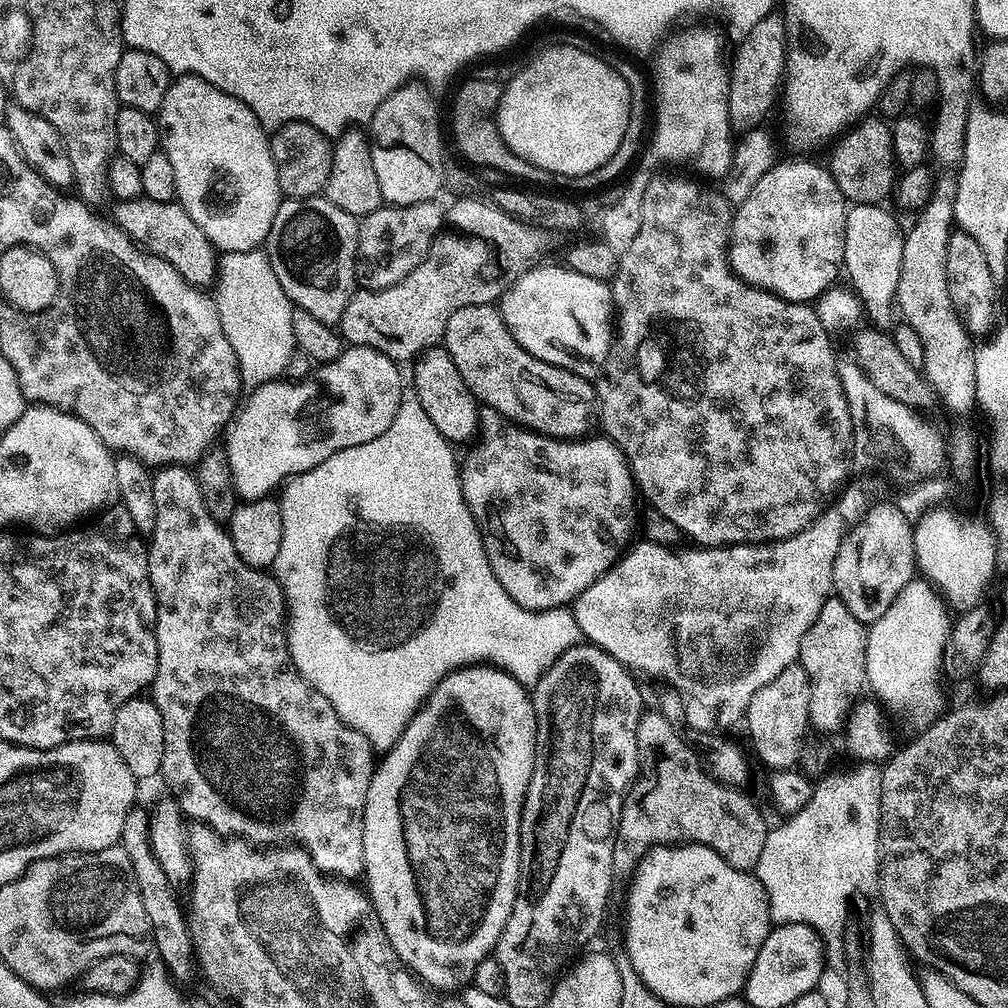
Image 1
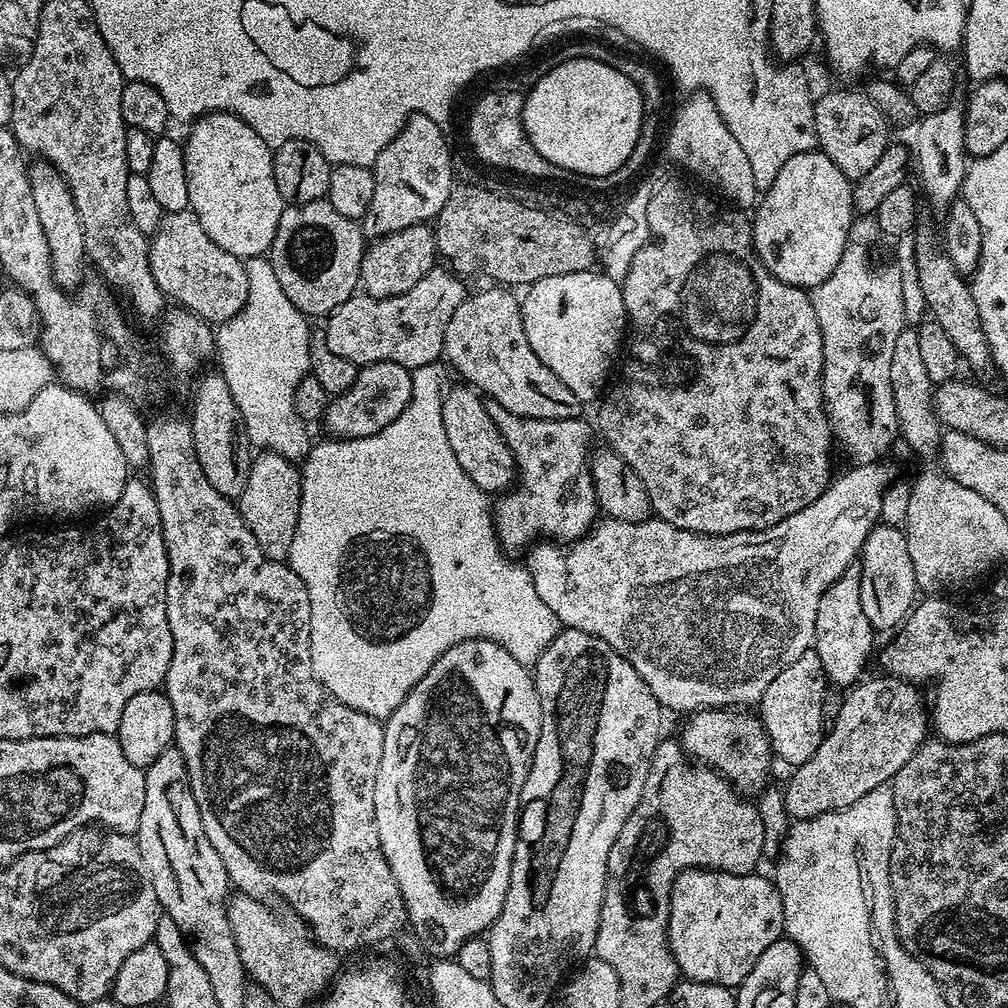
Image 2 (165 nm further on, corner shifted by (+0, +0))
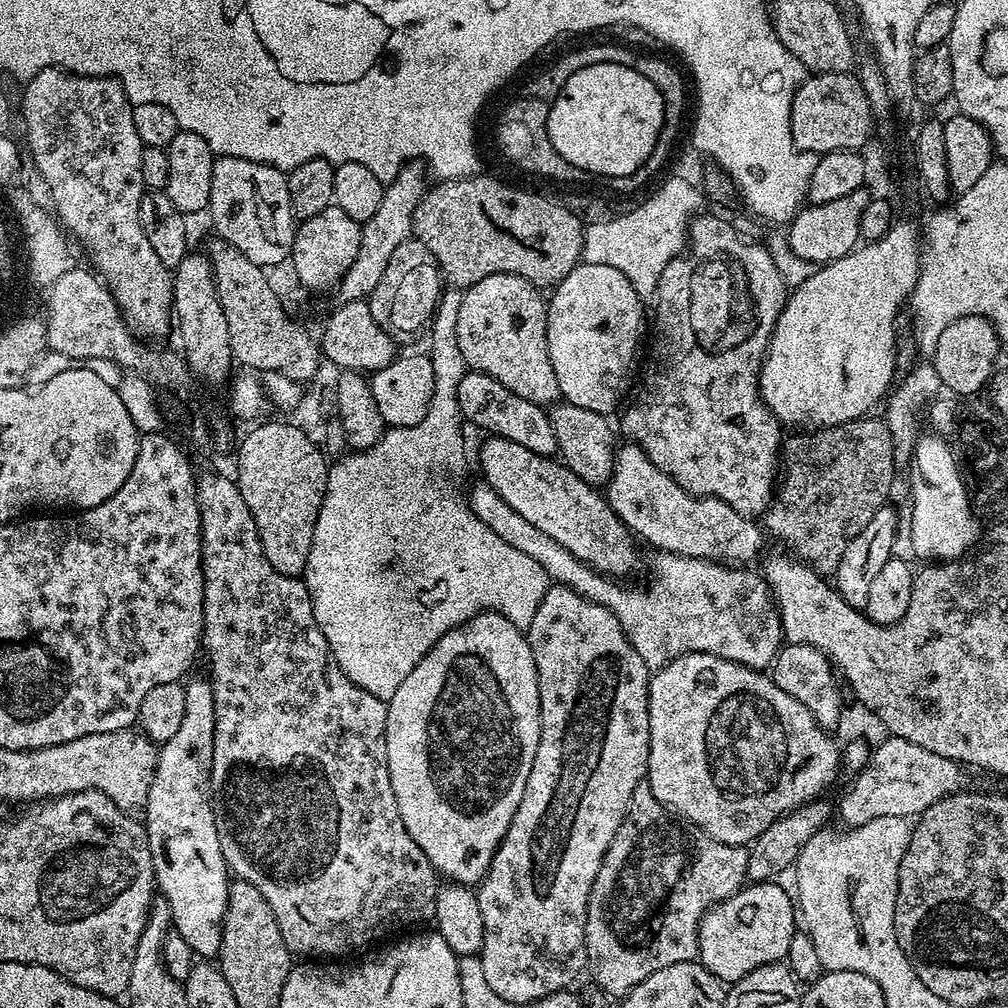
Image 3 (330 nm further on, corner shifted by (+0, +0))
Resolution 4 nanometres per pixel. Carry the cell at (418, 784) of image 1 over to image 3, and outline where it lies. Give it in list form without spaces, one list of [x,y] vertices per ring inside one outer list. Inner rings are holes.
[[[480,612],[470,618],[467,624],[451,628],[438,643],[431,648],[406,674],[402,686],[394,690],[394,694],[386,702],[386,758],[390,770],[390,786],[394,788],[394,798],[398,804],[398,814],[402,818],[402,826],[414,838],[433,868],[445,881],[453,884],[479,885],[492,861],[500,839],[506,834],[514,814],[518,810],[518,802],[522,802],[522,790],[526,790],[526,778],[530,778],[530,766],[534,766],[534,754],[538,750],[540,737],[540,691],[538,690],[538,674],[534,666],[534,654],[528,645],[527,635],[510,618],[497,612]]]

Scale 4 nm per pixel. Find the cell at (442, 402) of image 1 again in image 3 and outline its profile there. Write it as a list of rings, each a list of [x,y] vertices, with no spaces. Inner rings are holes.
[[[489,435],[480,448],[480,472],[488,484],[530,526],[550,534],[558,546],[566,546],[574,558],[613,578],[628,578],[640,564],[640,552],[633,533],[608,505],[605,493],[574,474],[572,469],[552,456],[539,456],[505,436]]]

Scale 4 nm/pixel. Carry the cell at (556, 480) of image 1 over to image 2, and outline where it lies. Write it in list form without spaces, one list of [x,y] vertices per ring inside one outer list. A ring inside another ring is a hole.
[[[493,403],[488,404],[488,413],[494,418],[506,446],[510,446],[518,469],[518,483],[509,487],[494,504],[496,536],[505,553],[523,553],[541,538],[548,542],[575,542],[588,535],[598,520],[590,466],[593,425],[591,428],[584,418],[526,418],[510,414],[501,404]]]

